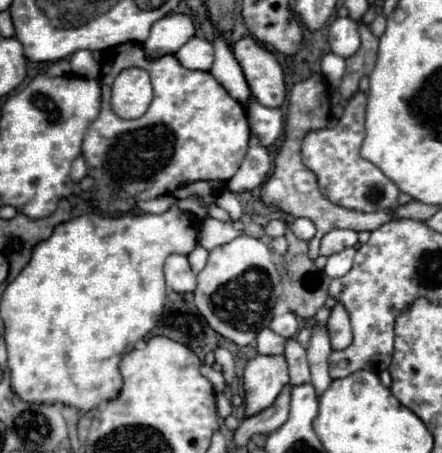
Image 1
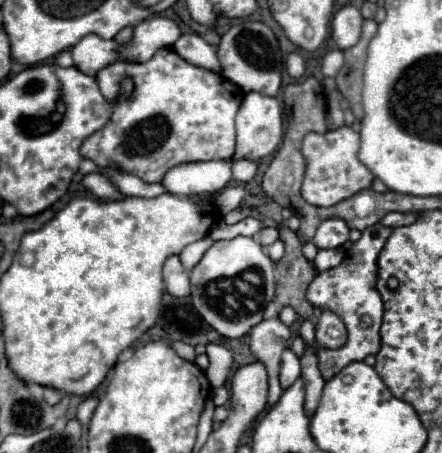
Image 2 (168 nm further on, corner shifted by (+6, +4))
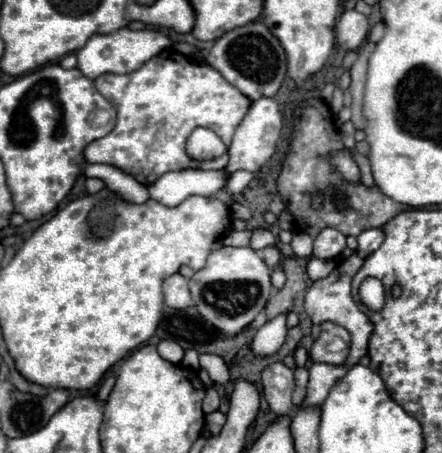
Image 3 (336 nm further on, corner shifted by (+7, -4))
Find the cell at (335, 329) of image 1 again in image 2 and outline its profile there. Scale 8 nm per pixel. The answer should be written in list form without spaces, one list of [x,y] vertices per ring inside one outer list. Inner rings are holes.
[[[323,310],[319,322],[317,322],[317,336],[315,342],[321,348],[341,348],[347,340],[347,330],[343,320],[331,312],[331,310]]]

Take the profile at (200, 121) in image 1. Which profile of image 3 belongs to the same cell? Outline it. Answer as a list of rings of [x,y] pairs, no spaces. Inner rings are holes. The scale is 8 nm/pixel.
[[[166,48],[148,60],[142,68],[130,74],[102,74],[94,80],[98,92],[118,110],[116,126],[110,134],[90,142],[84,150],[88,162],[114,164],[126,174],[134,176],[140,184],[156,182],[162,174],[170,170],[202,168],[202,170],[222,170],[228,164],[228,154],[222,154],[208,162],[192,160],[186,154],[186,140],[190,132],[198,126],[214,130],[226,146],[230,146],[234,130],[244,120],[250,100],[232,84],[216,72],[210,64],[196,62],[190,56]],[[158,128],[166,130],[166,144],[154,146],[154,134]]]

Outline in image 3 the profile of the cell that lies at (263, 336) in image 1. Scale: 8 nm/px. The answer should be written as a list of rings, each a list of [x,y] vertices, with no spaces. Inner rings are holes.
[[[286,314],[272,318],[256,332],[254,342],[252,342],[252,352],[258,356],[268,356],[268,354],[278,352],[286,340],[286,332],[288,332]]]

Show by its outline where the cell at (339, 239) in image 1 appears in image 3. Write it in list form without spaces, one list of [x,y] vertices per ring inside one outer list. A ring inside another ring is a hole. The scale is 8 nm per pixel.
[[[324,228],[314,240],[314,258],[334,260],[346,248],[346,236],[336,228]]]

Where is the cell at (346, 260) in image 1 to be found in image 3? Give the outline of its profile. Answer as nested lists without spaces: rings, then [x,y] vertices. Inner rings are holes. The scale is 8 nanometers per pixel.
[[[310,258],[308,266],[306,266],[310,280],[322,280],[322,278],[326,278],[334,268],[336,268],[336,262],[334,262],[334,260],[318,260],[318,258]]]

